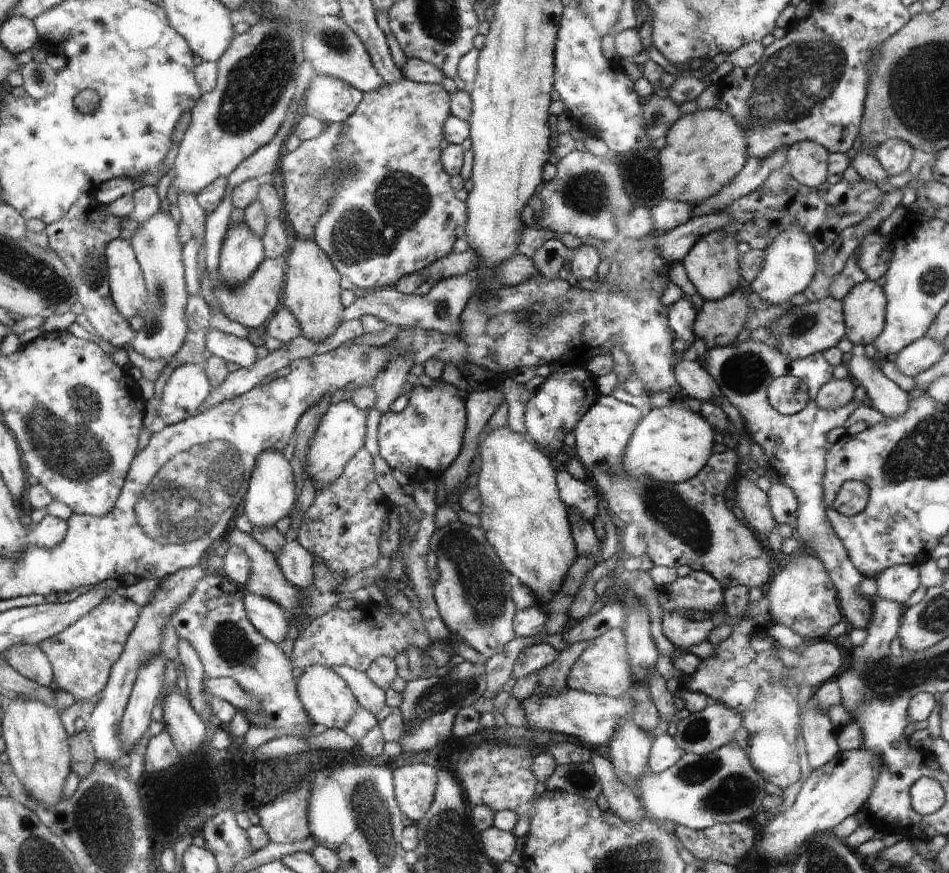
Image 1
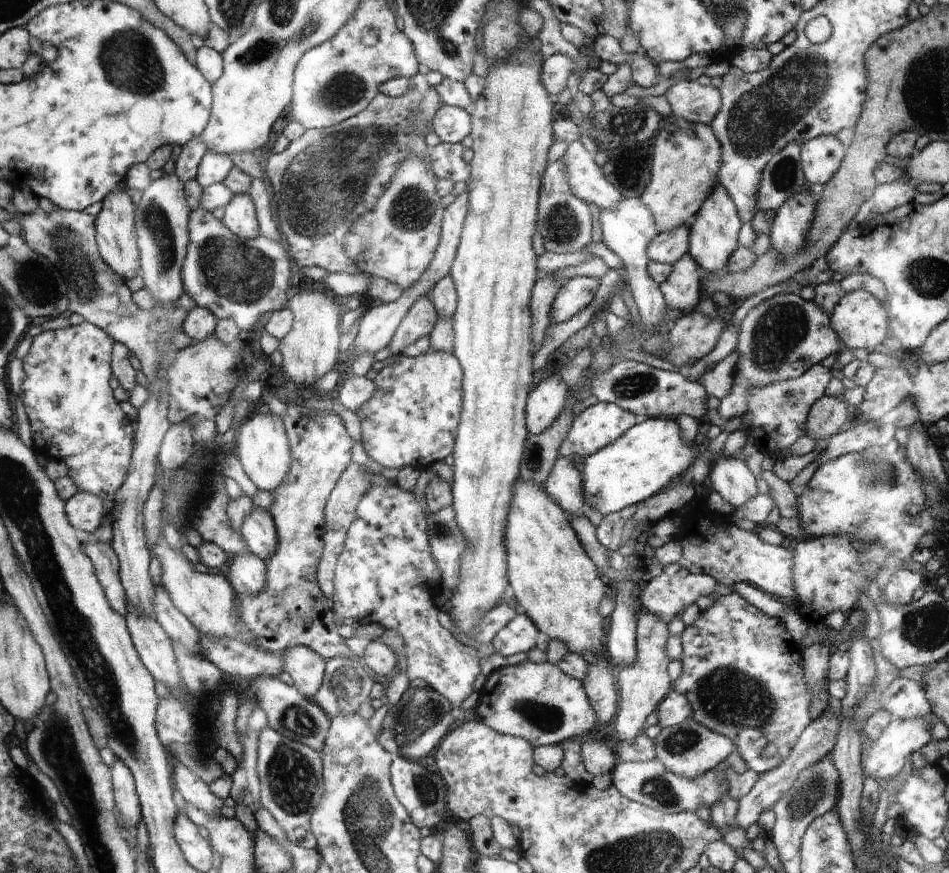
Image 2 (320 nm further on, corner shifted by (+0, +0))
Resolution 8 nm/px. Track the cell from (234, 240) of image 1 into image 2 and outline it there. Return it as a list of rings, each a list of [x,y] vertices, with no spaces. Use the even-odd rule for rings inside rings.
[[[248,192],[233,195],[225,208],[224,218],[221,221],[230,232],[240,238],[246,238],[246,240],[259,236],[259,223],[254,202]]]

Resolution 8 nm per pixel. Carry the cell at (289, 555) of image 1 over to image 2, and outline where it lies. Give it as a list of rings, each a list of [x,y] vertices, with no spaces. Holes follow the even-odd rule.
[[[252,507],[252,512],[246,516],[240,531],[249,551],[262,561],[268,560],[274,554],[278,544],[278,534],[274,520],[267,510]]]

